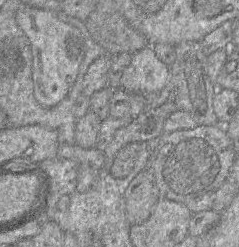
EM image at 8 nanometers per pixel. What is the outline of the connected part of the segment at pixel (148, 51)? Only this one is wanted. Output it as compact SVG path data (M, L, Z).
M151 45L133 54L124 70L121 88L131 94L161 92L169 79L170 67L162 62Z

